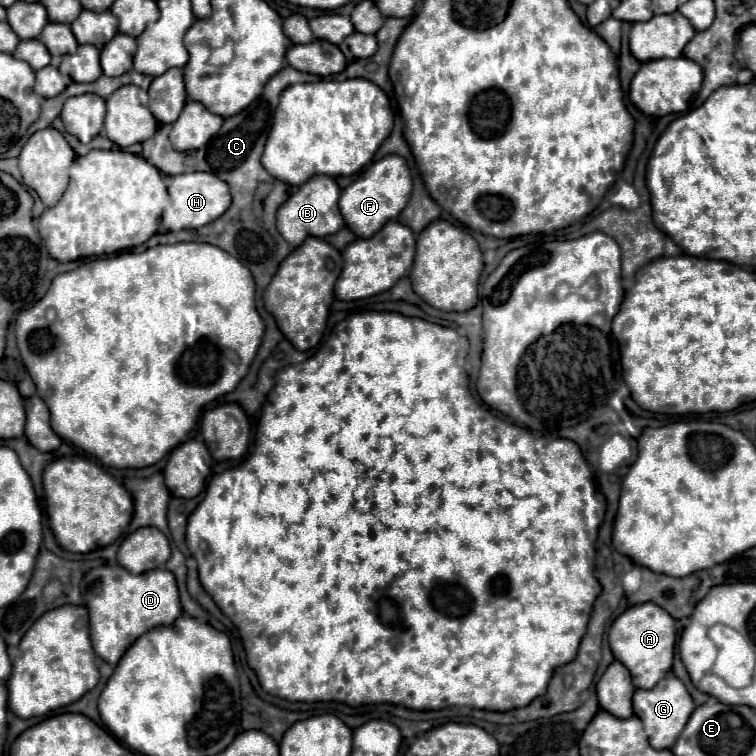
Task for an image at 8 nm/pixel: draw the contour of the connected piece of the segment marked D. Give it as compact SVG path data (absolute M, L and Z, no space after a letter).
M100 565L82 577L80 591L90 615L90 639L96 655L116 665L124 651L152 627L174 623L182 615L176 579L168 569L152 569L140 575L120 565Z

